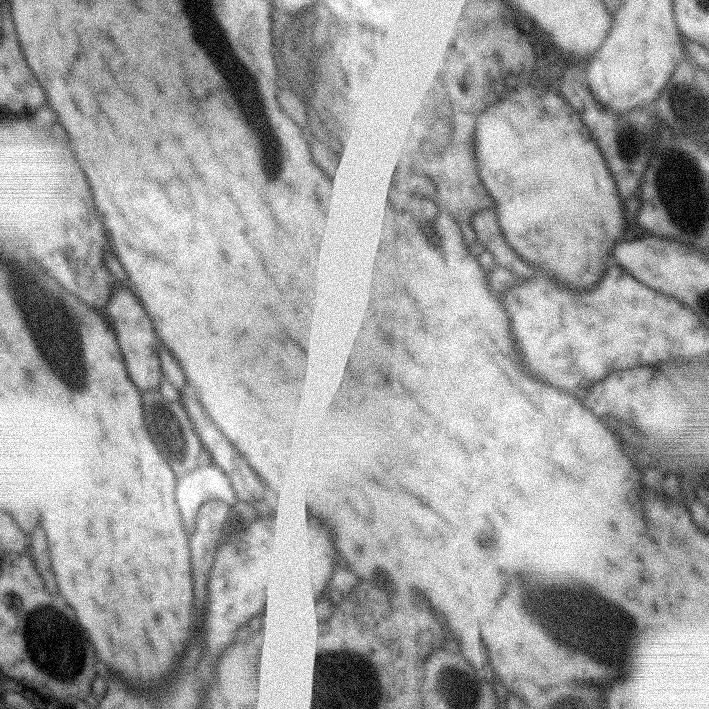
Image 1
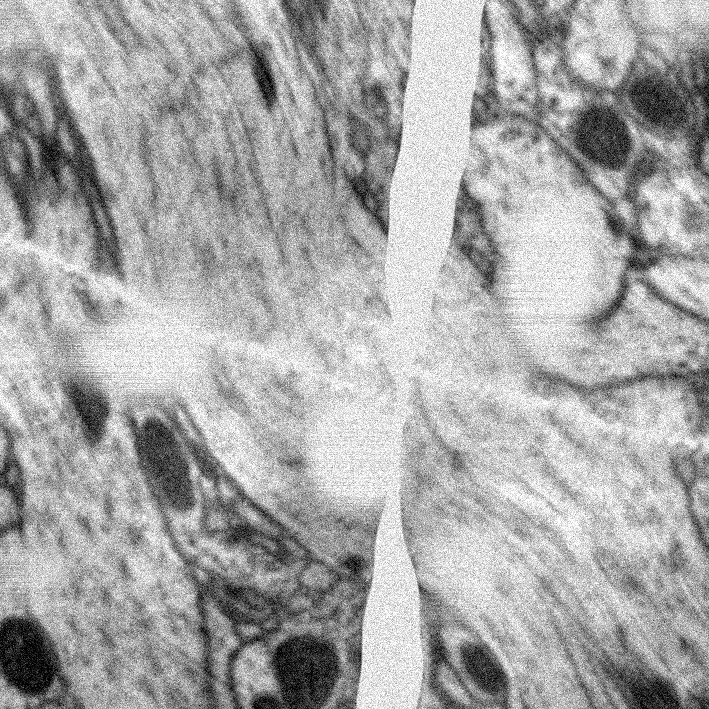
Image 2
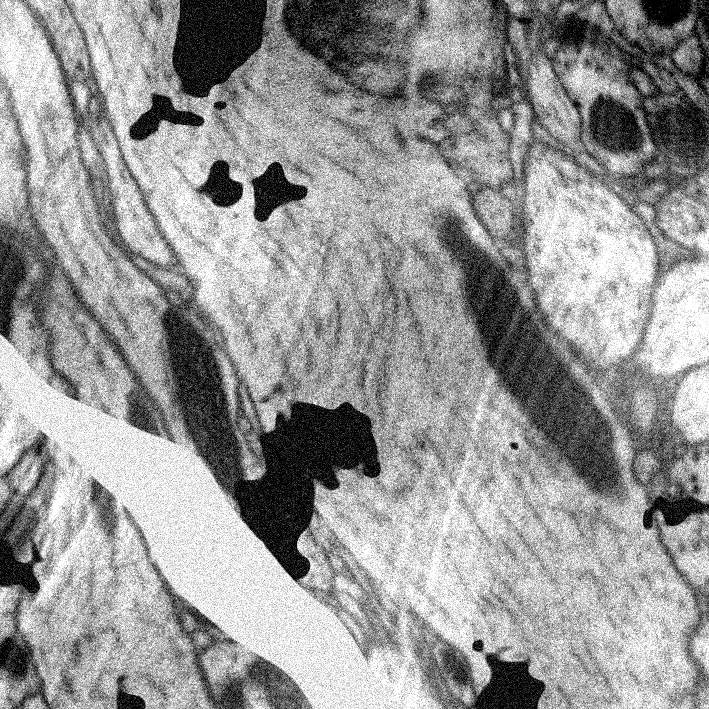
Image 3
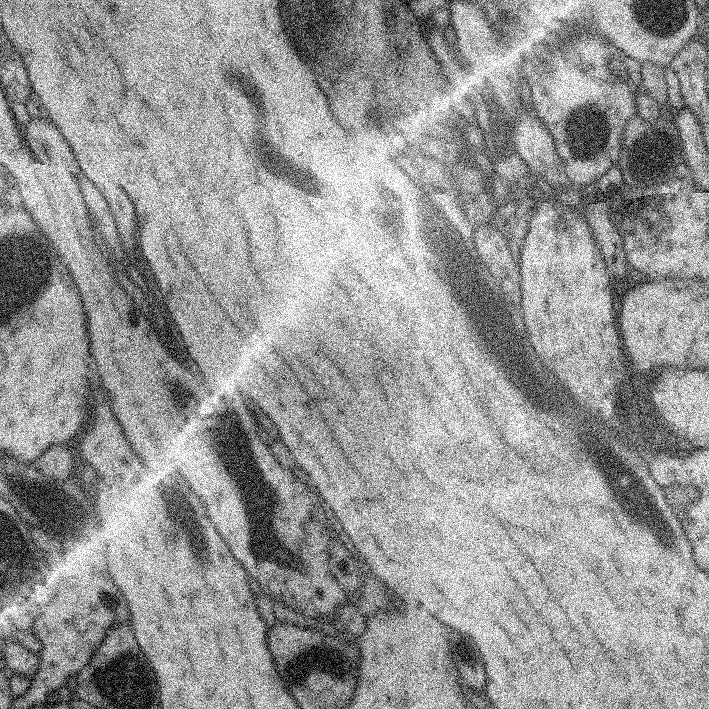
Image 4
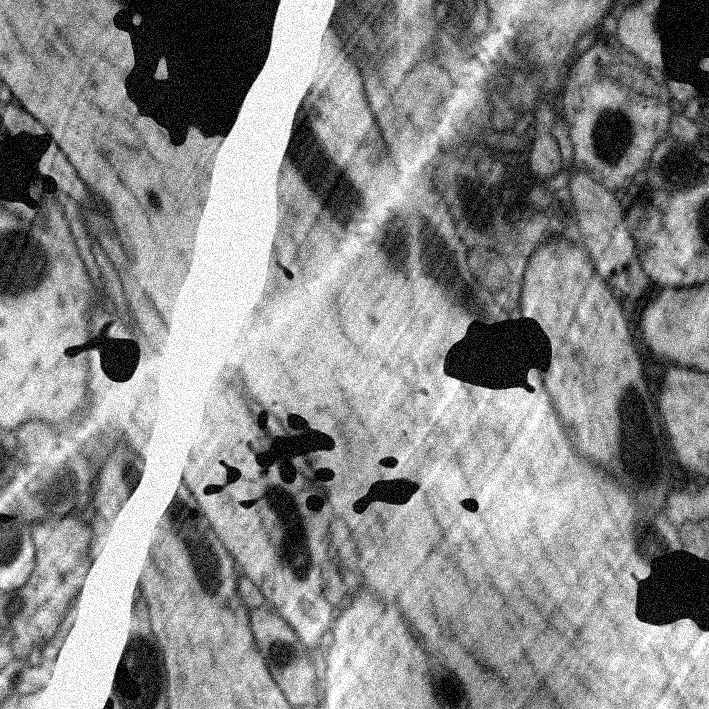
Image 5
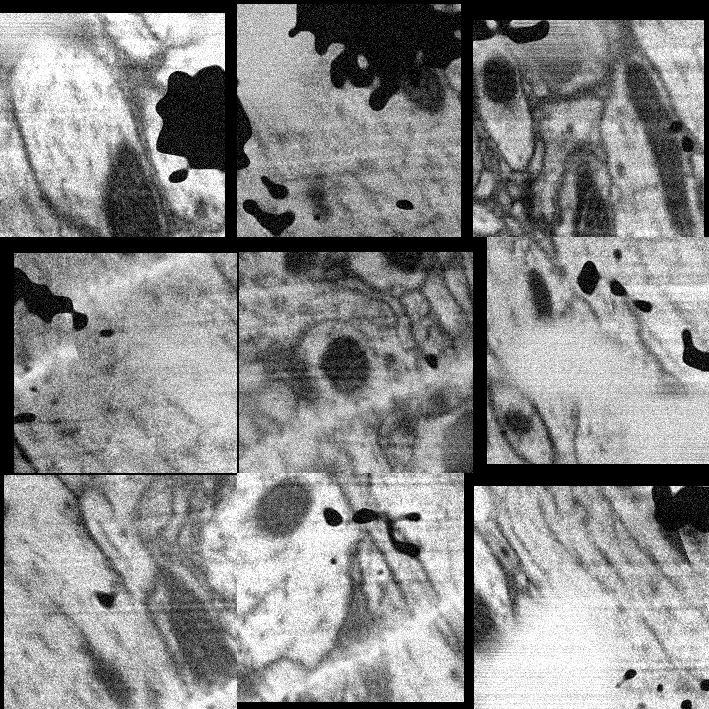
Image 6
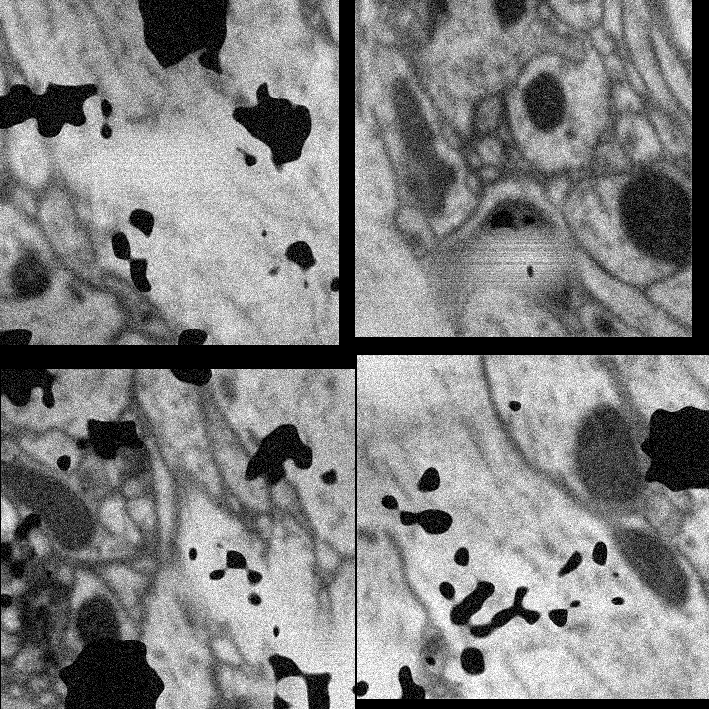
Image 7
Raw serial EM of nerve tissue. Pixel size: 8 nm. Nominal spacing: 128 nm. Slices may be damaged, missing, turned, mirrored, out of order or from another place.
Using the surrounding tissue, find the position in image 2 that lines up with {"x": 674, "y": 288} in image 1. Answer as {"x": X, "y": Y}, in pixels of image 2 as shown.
{"x": 685, "y": 304}

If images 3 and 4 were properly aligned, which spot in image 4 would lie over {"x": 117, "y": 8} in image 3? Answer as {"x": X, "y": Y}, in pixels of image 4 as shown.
{"x": 66, "y": 28}

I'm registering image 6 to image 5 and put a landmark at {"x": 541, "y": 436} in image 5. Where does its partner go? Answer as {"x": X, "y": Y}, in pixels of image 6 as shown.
{"x": 29, "y": 182}

